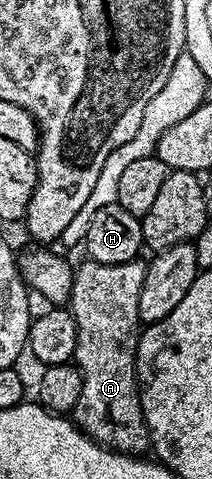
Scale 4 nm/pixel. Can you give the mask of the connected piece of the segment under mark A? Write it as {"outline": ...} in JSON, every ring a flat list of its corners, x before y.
{"outline":[[90,258,84,261,80,268,74,269,69,301,69,311,77,326,77,346,73,363,79,369,83,379,81,398,77,398,73,423,75,427,101,445,117,452,125,452,129,456,142,457,146,453,143,451,151,448,151,437,147,431,143,403,139,400,141,380,135,375,135,355,139,349,141,335,139,303,147,264,139,258,120,264,102,264]]}

